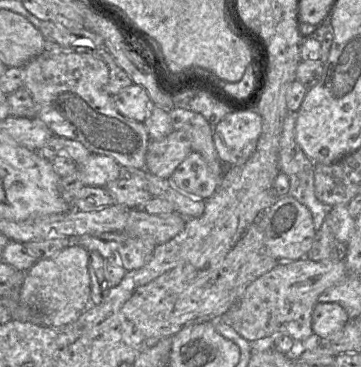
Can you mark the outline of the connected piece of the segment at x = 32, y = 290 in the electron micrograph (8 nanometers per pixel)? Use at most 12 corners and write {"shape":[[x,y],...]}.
{"shape":[[72,244],[26,271],[19,299],[33,324],[87,311],[88,250]]}

